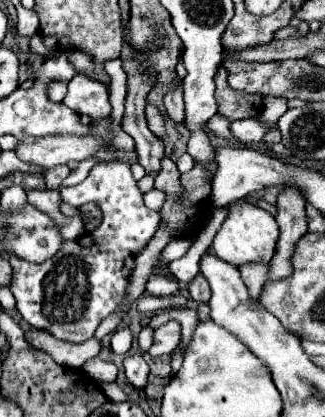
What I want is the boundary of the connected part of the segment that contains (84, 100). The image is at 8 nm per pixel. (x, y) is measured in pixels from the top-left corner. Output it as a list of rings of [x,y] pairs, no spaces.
[[[75,74],[69,84],[67,84],[67,96],[63,102],[71,108],[77,110],[79,114],[89,116],[91,120],[99,120],[111,114],[111,104],[109,104],[109,92],[105,84],[85,76],[85,74]]]

